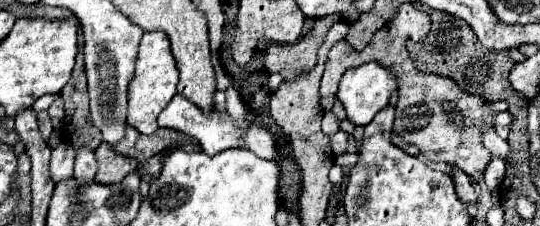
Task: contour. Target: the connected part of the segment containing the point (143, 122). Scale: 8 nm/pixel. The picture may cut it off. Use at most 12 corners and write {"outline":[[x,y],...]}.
{"outline":[[145,32],[127,88],[127,124],[153,134],[177,94],[163,32]]}

